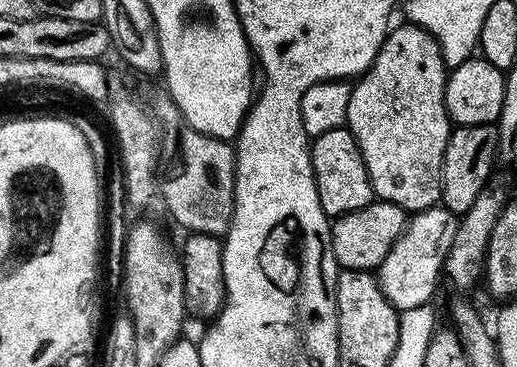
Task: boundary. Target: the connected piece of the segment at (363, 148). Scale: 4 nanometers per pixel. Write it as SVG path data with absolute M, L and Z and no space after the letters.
M395 26L387 34L380 45L380 53L376 53L374 64L351 86L346 126L356 137L375 196L381 202L400 205L408 213L417 213L439 206L442 198L442 162L452 124L446 112L448 68L442 60L438 43L421 27L405 26Z

